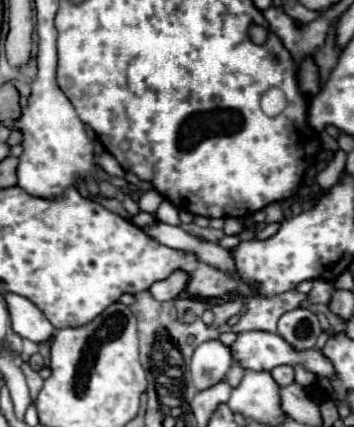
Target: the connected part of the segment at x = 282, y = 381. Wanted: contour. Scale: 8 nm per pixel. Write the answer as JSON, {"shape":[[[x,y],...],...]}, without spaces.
{"shape":[[[289,365],[275,367],[275,369],[271,371],[271,375],[273,375],[273,379],[275,379],[281,387],[291,385],[291,383],[293,383],[293,379],[295,379],[295,371],[293,371],[293,367],[289,367]]]}

